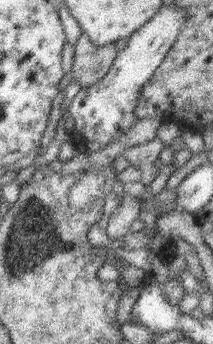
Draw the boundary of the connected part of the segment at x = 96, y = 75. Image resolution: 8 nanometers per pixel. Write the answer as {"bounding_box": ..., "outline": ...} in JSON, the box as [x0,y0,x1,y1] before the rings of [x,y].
{"bounding_box":[72,32,119,87],"outline":[[[85,32],[77,38],[74,49],[72,79],[78,81],[81,87],[93,85],[105,77],[119,53],[115,43],[97,45]]]}

